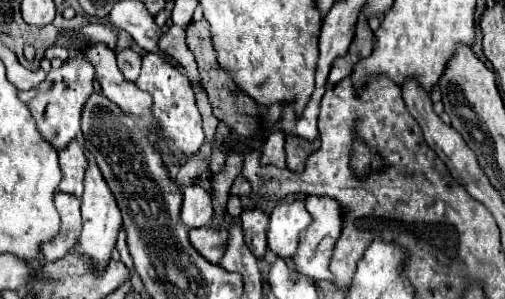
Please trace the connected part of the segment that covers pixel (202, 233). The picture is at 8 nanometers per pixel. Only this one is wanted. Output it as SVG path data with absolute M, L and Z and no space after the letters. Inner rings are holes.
M204 226L204 228L192 228L190 230L190 242L192 246L210 262L218 264L224 256L226 242L228 242L228 226Z

